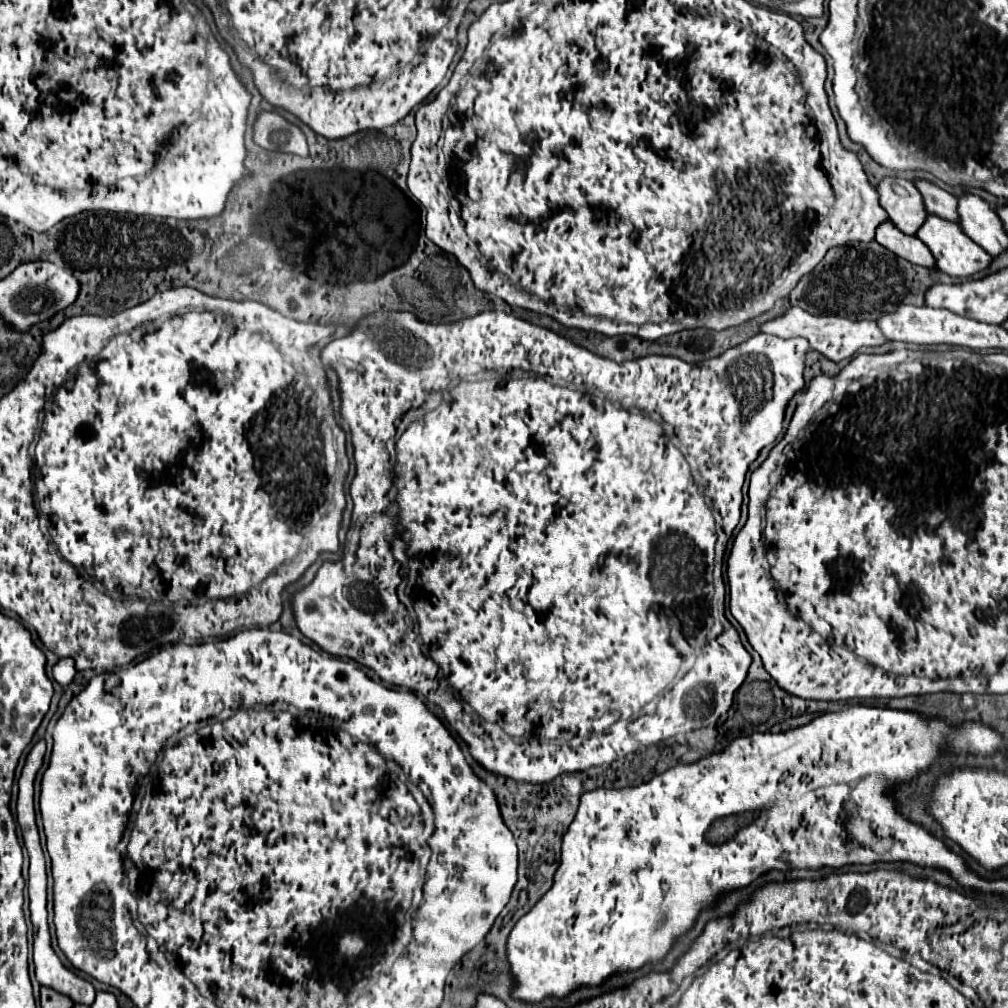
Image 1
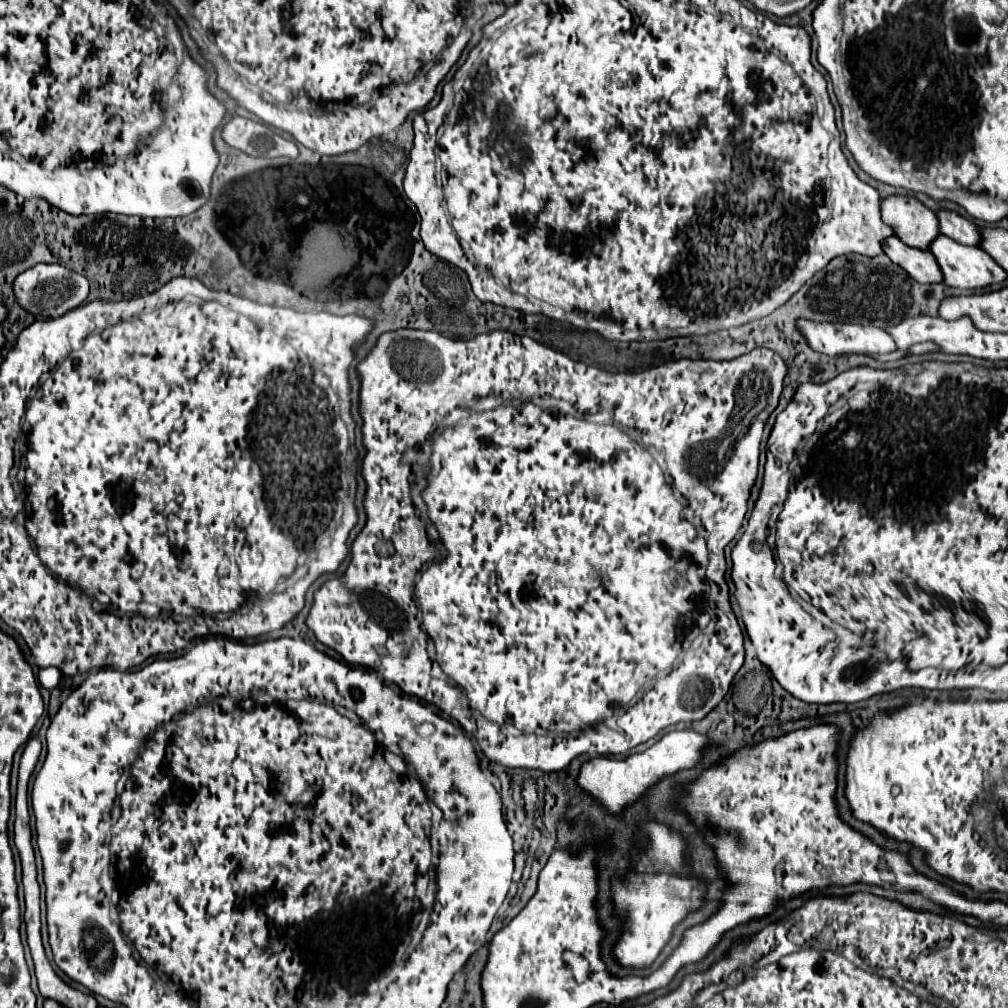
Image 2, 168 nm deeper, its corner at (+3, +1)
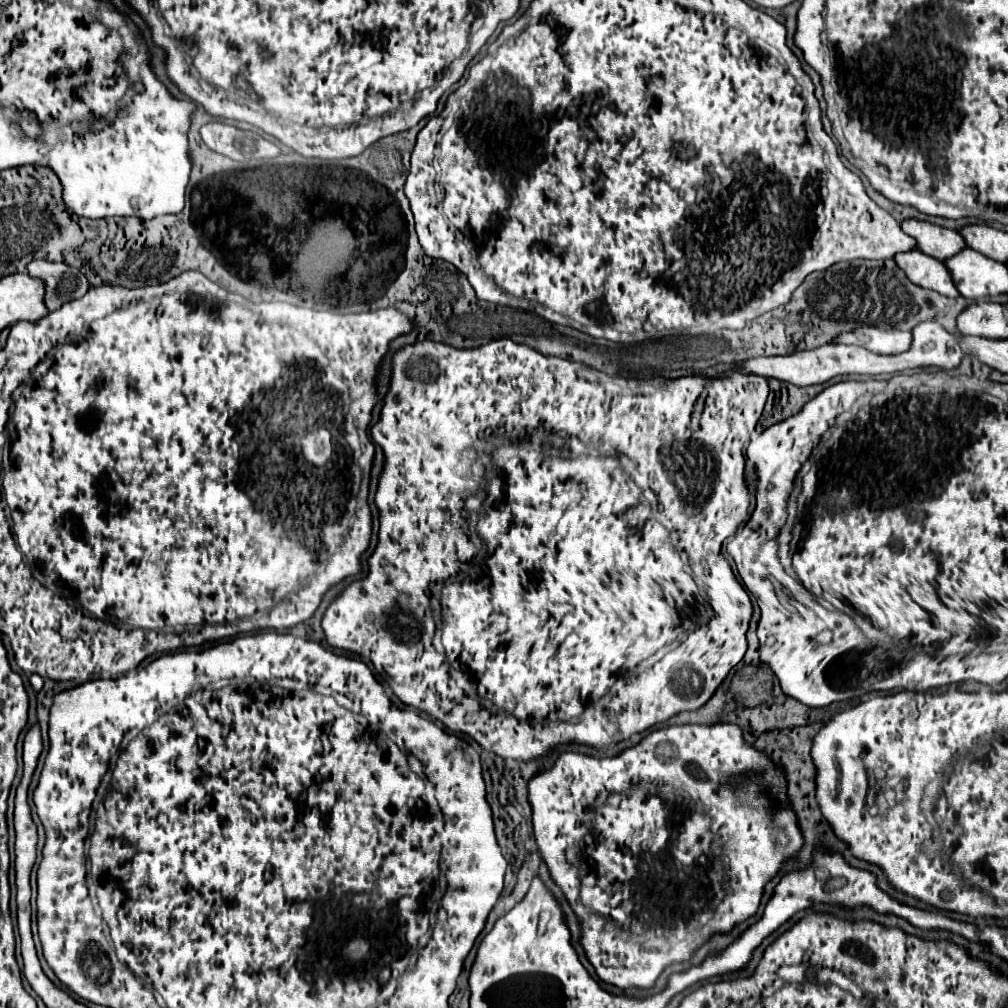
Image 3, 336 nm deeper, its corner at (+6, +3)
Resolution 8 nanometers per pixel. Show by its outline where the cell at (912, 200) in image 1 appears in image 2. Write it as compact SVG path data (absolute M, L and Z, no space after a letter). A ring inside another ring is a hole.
M899 194L883 198L881 216L897 232L897 236L913 248L927 250L931 240L941 234L935 212L931 212L915 196Z

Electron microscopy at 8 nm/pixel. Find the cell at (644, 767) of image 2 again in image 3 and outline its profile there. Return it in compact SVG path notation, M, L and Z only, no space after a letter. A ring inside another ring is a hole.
M674 724L652 730L636 746L616 758L596 758L566 750L558 754L550 768L528 780L528 802L530 808L534 808L532 824L538 854L580 920L580 942L586 958L602 982L620 990L652 988L670 964L690 960L713 934L729 933L736 924L753 916L766 882L770 882L782 864L792 860L804 844L798 818L786 796L784 768L774 764L766 752L746 744L742 728L736 724ZM738 776L744 778L744 784L734 788L732 782ZM788 824L794 824L794 828L788 828ZM712 826L722 832L714 834ZM776 832L784 832L784 840L776 842ZM716 840L720 840L718 874L716 870L700 874L696 866L702 866L702 852L710 850L710 856L714 856L712 846ZM586 866L588 872L592 868L596 874L594 884L584 884L580 878L580 868ZM724 884L730 884L730 888L724 888L722 898ZM580 898L584 898L584 902ZM724 900L732 904L731 913ZM600 914L612 918L618 926L604 922ZM680 930L684 930L684 934L680 934ZM644 932L648 932L648 936L644 936ZM630 934L638 944L632 942Z

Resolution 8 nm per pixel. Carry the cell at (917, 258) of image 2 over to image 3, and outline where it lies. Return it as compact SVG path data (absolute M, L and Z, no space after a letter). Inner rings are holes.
M912 250L908 254L898 254L894 260L916 286L934 290L948 298L960 296L960 292L956 290L954 282L952 282L950 270L944 266L944 262L924 254L920 250Z

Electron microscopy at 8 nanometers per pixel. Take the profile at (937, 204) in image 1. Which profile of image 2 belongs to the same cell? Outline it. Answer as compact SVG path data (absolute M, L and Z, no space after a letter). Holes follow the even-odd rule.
M939 210L937 212L937 220L939 220L939 228L941 234L963 242L967 246L977 246L979 244L979 230L973 222L969 222L967 218L959 216L953 210Z

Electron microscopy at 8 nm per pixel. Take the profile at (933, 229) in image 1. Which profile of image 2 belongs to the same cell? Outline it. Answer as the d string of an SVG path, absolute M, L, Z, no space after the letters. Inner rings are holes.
M943 234L931 242L929 250L937 258L947 286L973 290L1007 278L1007 272L981 248L959 244Z

